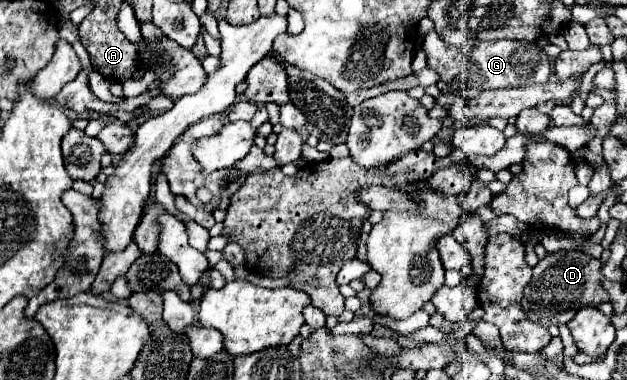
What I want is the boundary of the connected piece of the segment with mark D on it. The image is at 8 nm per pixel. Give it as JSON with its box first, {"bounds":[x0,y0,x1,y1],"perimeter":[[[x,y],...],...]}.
{"bounds":[522,250,608,328],"perimeter":[[[576,250],[546,254],[534,268],[532,282],[526,286],[522,298],[526,318],[546,328],[550,324],[566,324],[582,306],[598,306],[600,302],[608,302],[608,294],[600,286],[600,260]]]}

